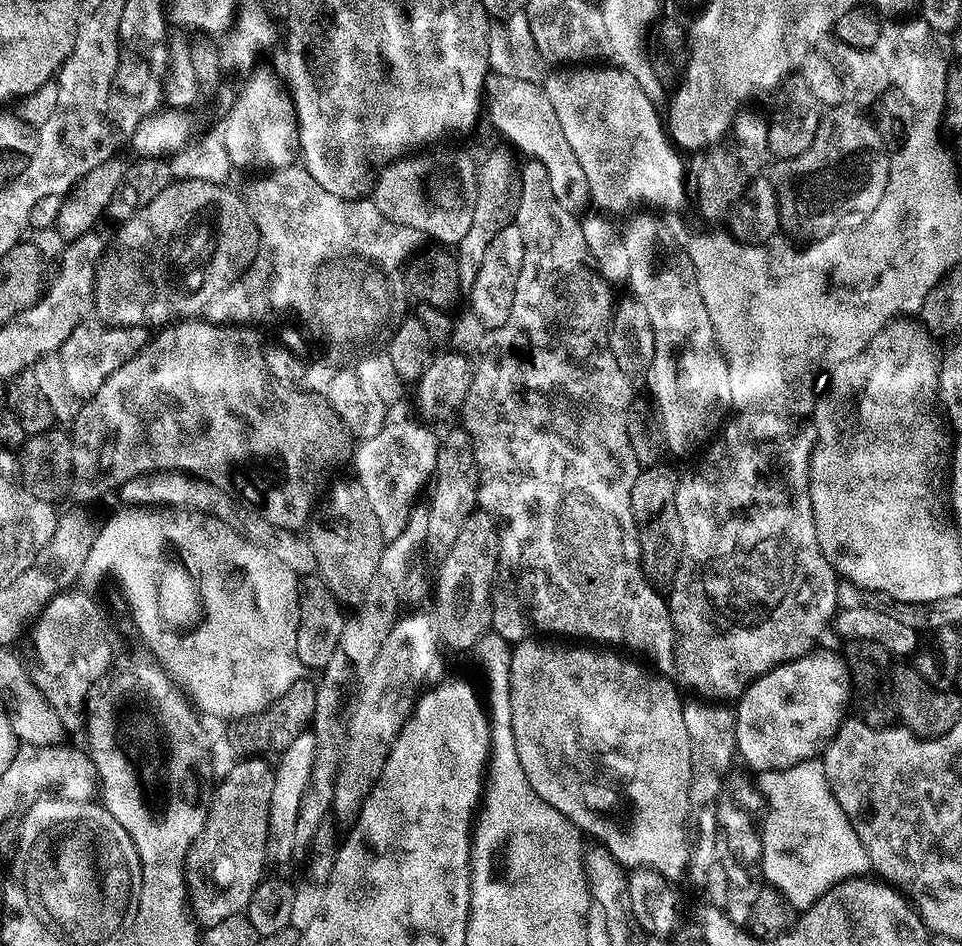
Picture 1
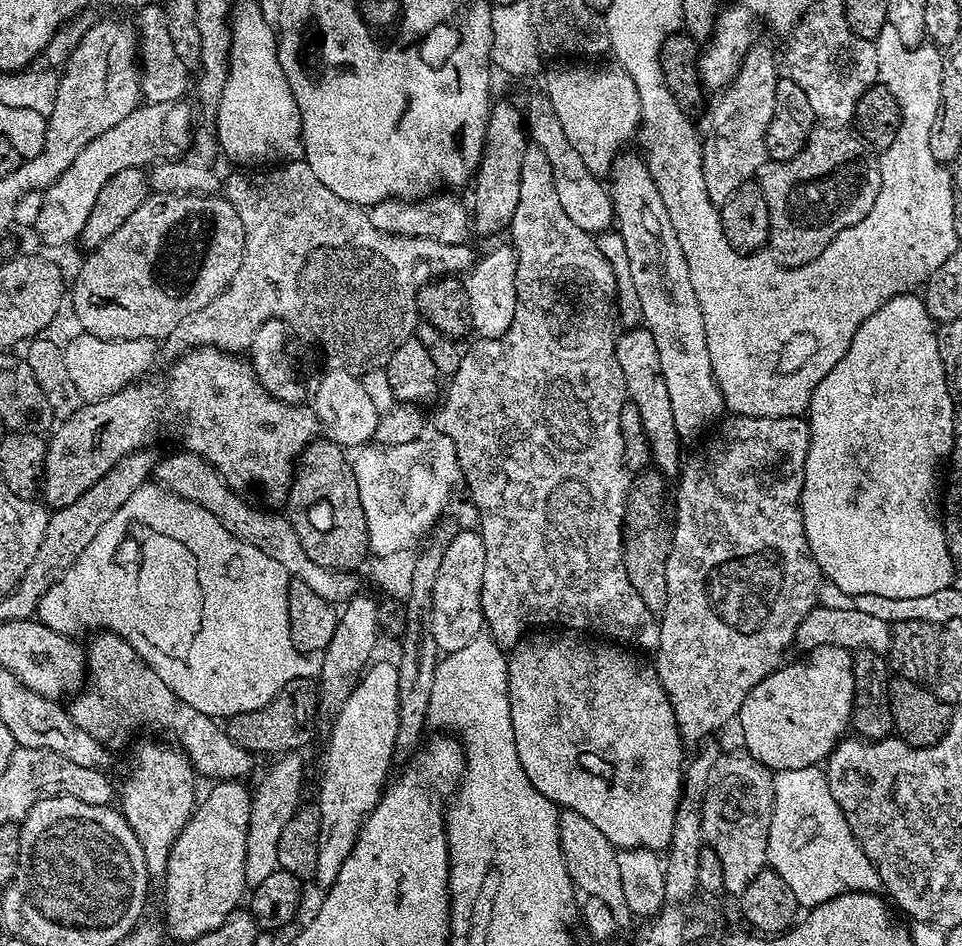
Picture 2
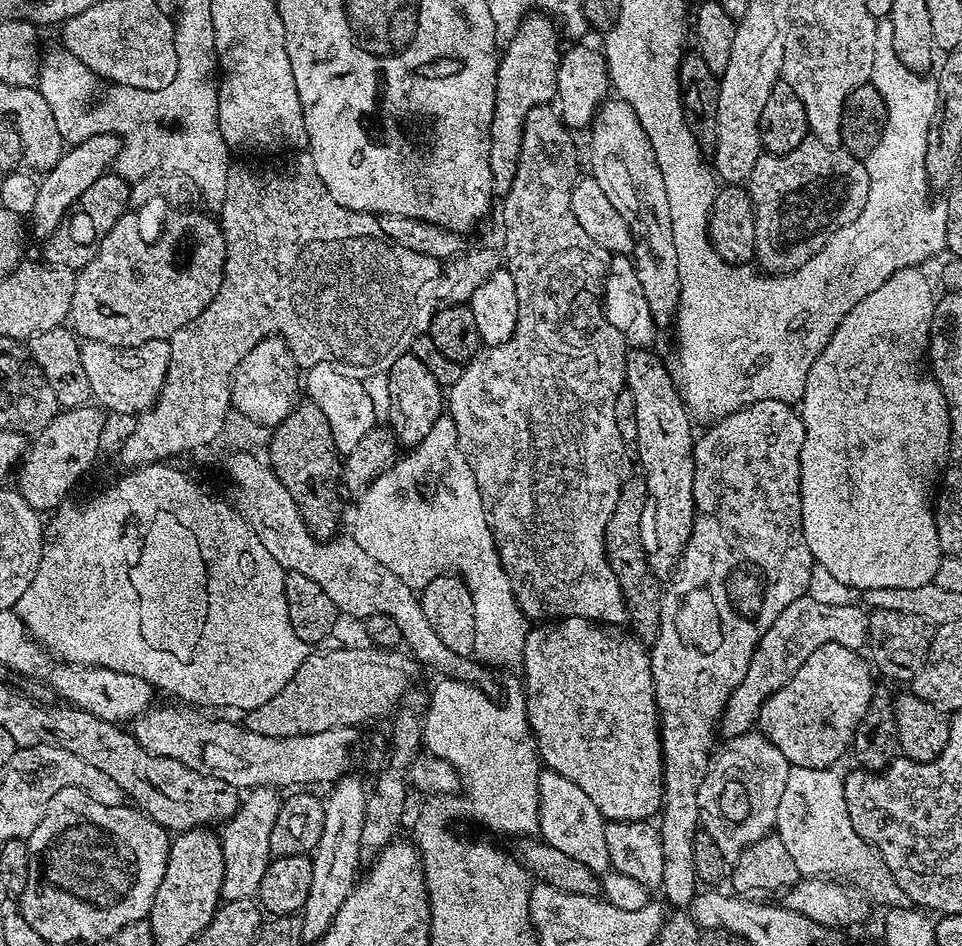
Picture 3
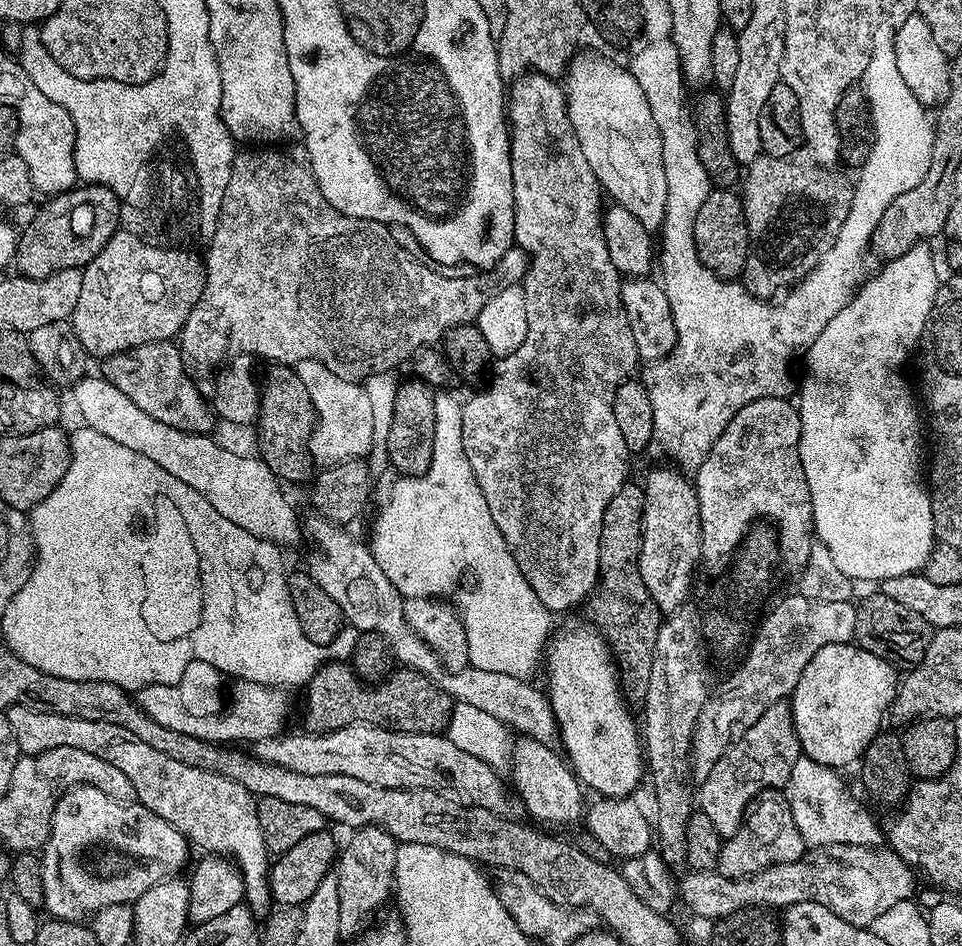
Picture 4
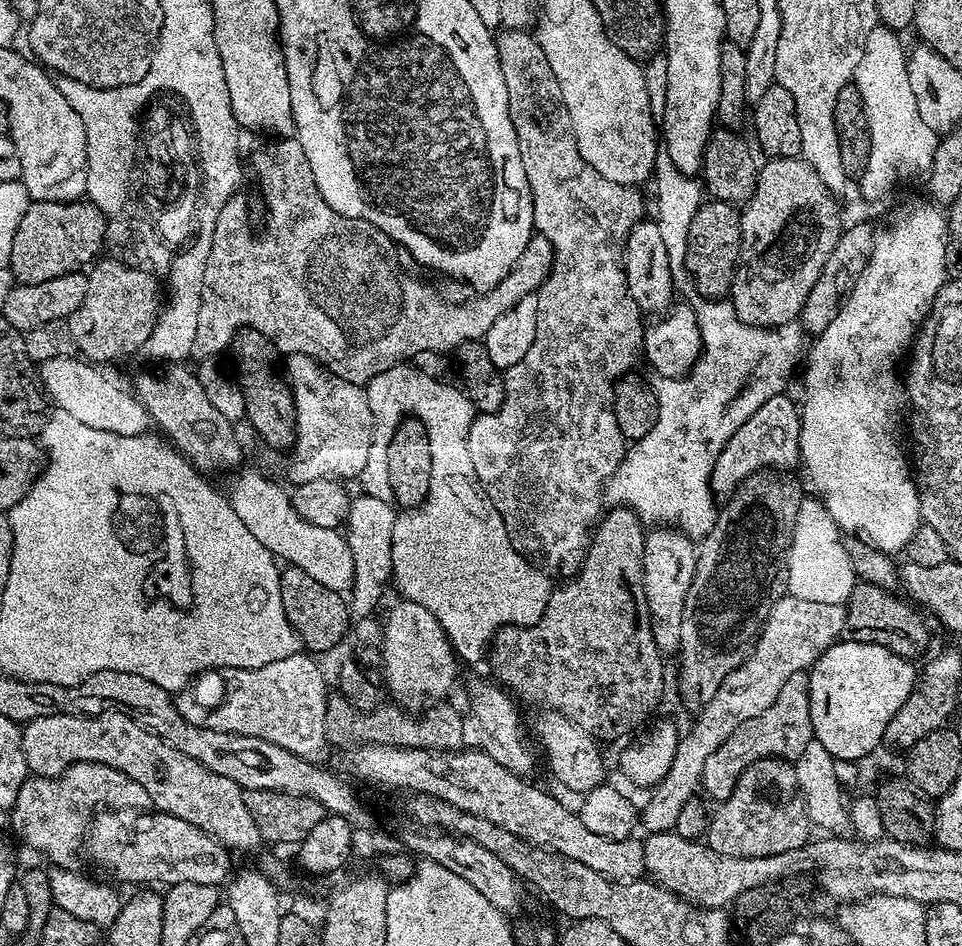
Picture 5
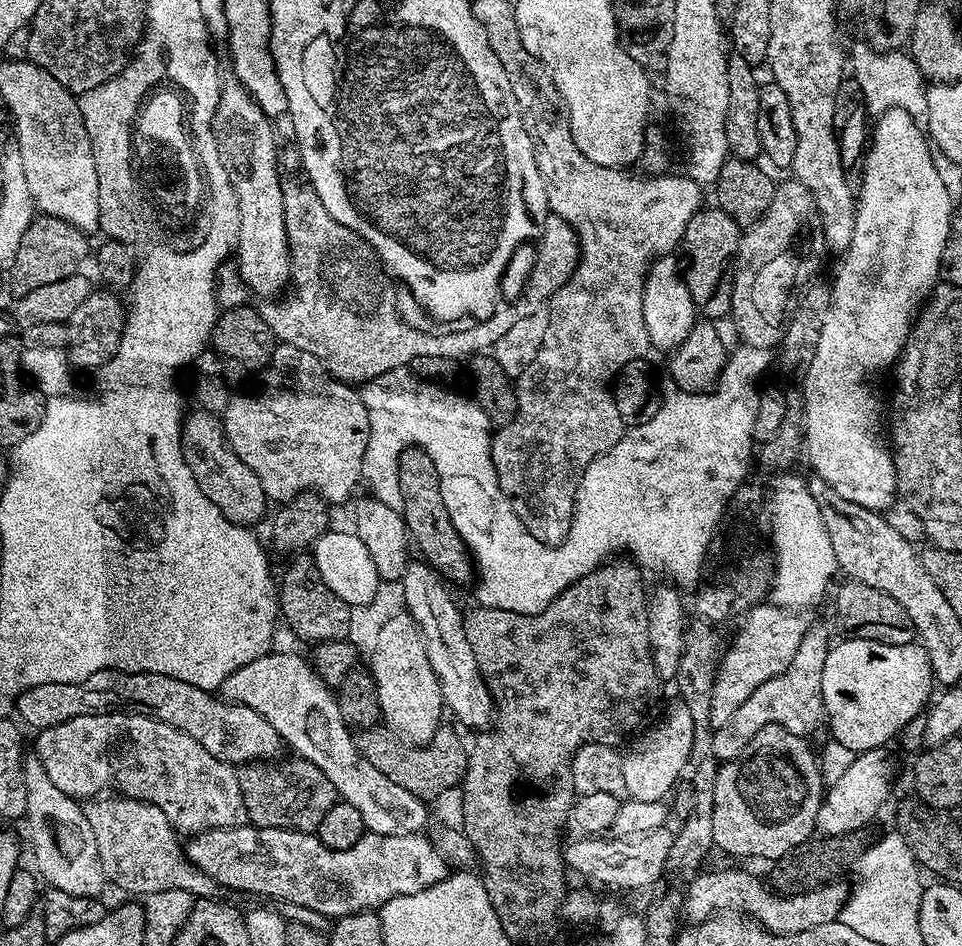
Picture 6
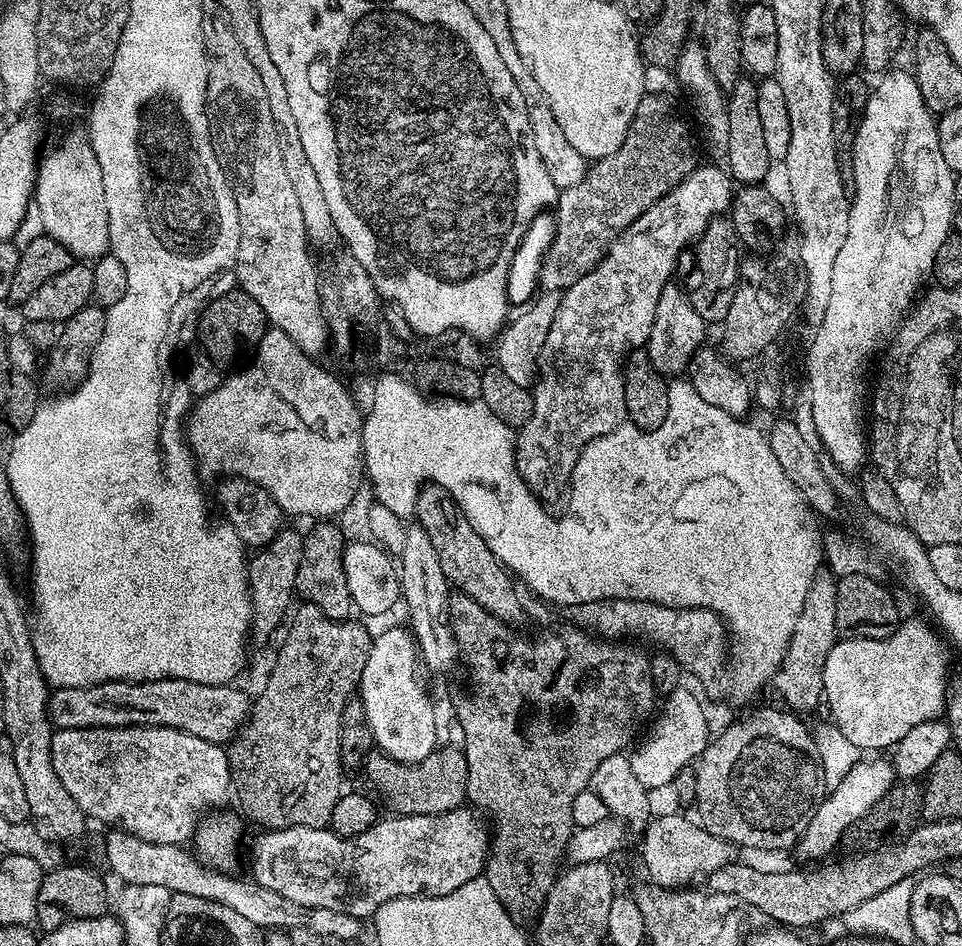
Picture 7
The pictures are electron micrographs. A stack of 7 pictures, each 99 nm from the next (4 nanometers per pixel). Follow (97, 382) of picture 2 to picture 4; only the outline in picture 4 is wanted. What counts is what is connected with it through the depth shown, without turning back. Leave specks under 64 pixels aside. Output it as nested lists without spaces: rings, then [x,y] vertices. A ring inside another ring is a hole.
[[[159,340],[143,344],[129,352],[119,352],[103,361],[102,375],[109,380],[134,406],[146,410],[158,422],[174,426],[183,432],[211,433],[214,412],[209,401],[196,389],[197,381],[188,374],[188,367],[180,353],[179,343],[172,340]]]

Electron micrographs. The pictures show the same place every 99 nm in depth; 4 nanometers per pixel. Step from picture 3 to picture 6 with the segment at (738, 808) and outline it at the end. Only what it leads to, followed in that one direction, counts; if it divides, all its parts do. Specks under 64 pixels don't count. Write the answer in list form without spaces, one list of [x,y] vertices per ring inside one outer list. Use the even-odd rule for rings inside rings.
[[[816,626],[809,627],[798,650],[794,653],[794,658],[790,658],[786,670],[762,682],[762,686],[758,686],[758,690],[754,690],[754,694],[750,694],[750,698],[746,698],[746,702],[742,702],[742,706],[734,710],[734,718],[730,718],[730,722],[713,731],[712,745],[717,761],[733,760],[750,742],[750,738],[758,734],[758,730],[771,724],[790,730],[790,734],[808,738],[819,724],[821,727],[825,723],[822,669],[826,666],[829,647],[827,630]]]

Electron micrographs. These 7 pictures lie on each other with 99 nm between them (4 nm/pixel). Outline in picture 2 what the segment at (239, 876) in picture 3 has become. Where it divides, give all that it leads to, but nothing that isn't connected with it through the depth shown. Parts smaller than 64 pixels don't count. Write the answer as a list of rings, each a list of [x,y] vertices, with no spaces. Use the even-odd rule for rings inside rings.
[[[299,751],[285,752],[268,768],[268,773],[260,780],[260,785],[252,792],[252,809],[250,810],[250,822],[246,834],[246,885],[255,886],[261,884],[265,878],[270,878],[280,868],[278,862],[278,838],[282,838],[282,826],[294,818],[297,808],[301,807],[300,787],[304,784],[304,760]]]

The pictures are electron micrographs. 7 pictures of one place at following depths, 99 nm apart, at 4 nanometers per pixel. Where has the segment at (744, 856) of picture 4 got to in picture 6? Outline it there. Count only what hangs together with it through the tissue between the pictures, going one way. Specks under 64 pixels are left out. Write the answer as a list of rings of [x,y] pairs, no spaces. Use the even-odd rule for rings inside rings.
[[[771,724],[762,730],[758,730],[758,734],[754,734],[754,738],[750,738],[750,742],[733,760],[725,760],[720,764],[720,769],[714,782],[714,845],[717,849],[721,848],[728,856],[753,856],[756,860],[775,862],[790,850],[794,850],[794,846],[802,846],[802,842],[813,839],[816,832],[818,810],[824,800],[826,791],[826,780],[821,773],[817,753],[812,753],[812,748],[808,743],[809,741],[805,737],[790,734],[790,730],[786,730],[777,724]]]

